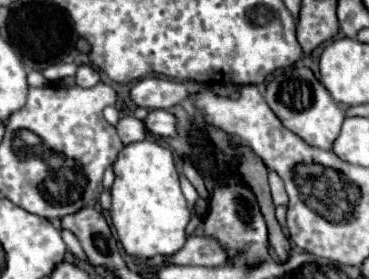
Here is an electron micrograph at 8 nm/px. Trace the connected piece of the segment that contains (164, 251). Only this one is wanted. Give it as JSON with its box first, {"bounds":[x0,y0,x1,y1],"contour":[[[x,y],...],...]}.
{"bounds":[112,140,190,258],"contour":[[[142,140],[136,144],[124,146],[124,150],[118,154],[118,160],[114,162],[116,180],[112,184],[112,224],[118,232],[118,238],[126,250],[126,254],[134,258],[154,258],[154,256],[172,256],[186,244],[186,226],[190,222],[190,208],[186,204],[186,198],[180,190],[178,172],[174,166],[172,152],[156,142]]]}

